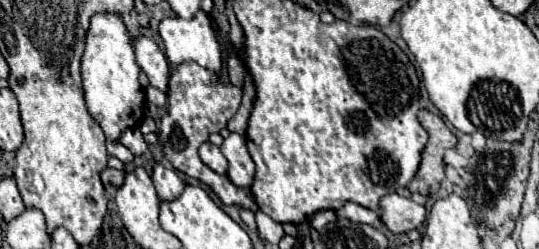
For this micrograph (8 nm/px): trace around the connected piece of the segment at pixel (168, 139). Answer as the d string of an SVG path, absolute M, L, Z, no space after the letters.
M187 62L181 66L175 66L171 80L169 80L169 102L167 102L167 116L161 120L159 126L159 142L163 146L165 158L171 162L171 166L179 172L185 172L191 178L197 178L199 182L213 188L213 192L221 198L225 206L237 206L247 208L251 212L257 212L255 198L251 196L249 188L235 188L227 176L215 174L211 168L207 168L197 150L203 142L209 140L211 132L221 132L227 124L227 120L237 112L241 104L241 88L231 84L221 84L213 72L197 66L195 62Z

